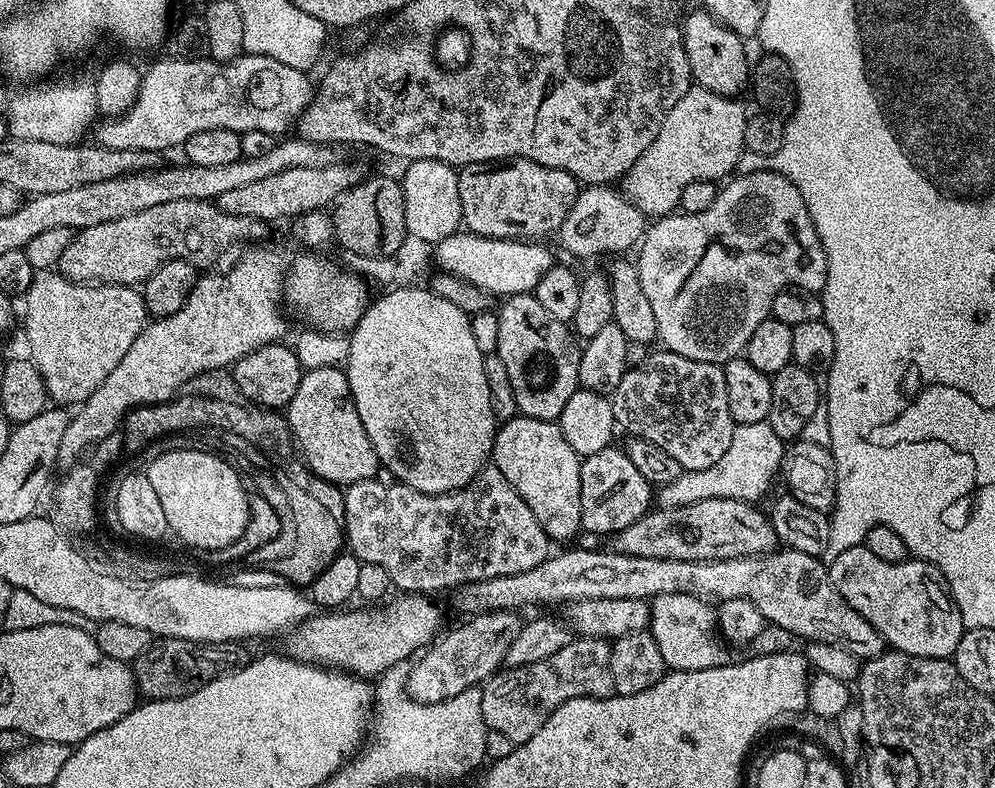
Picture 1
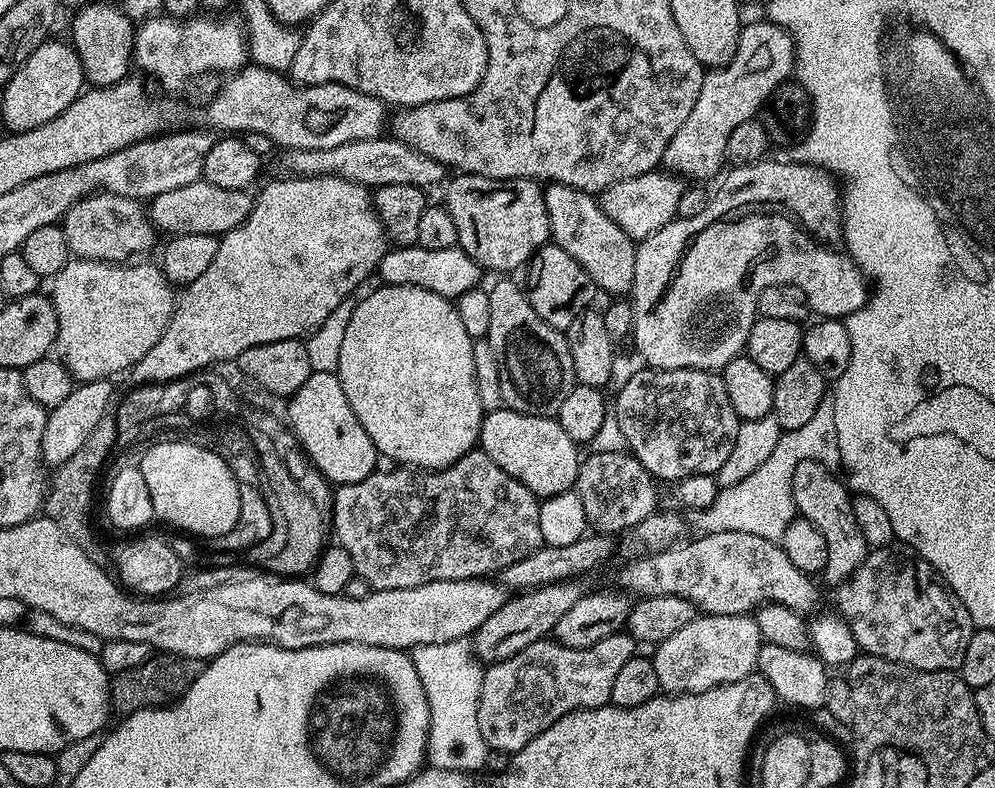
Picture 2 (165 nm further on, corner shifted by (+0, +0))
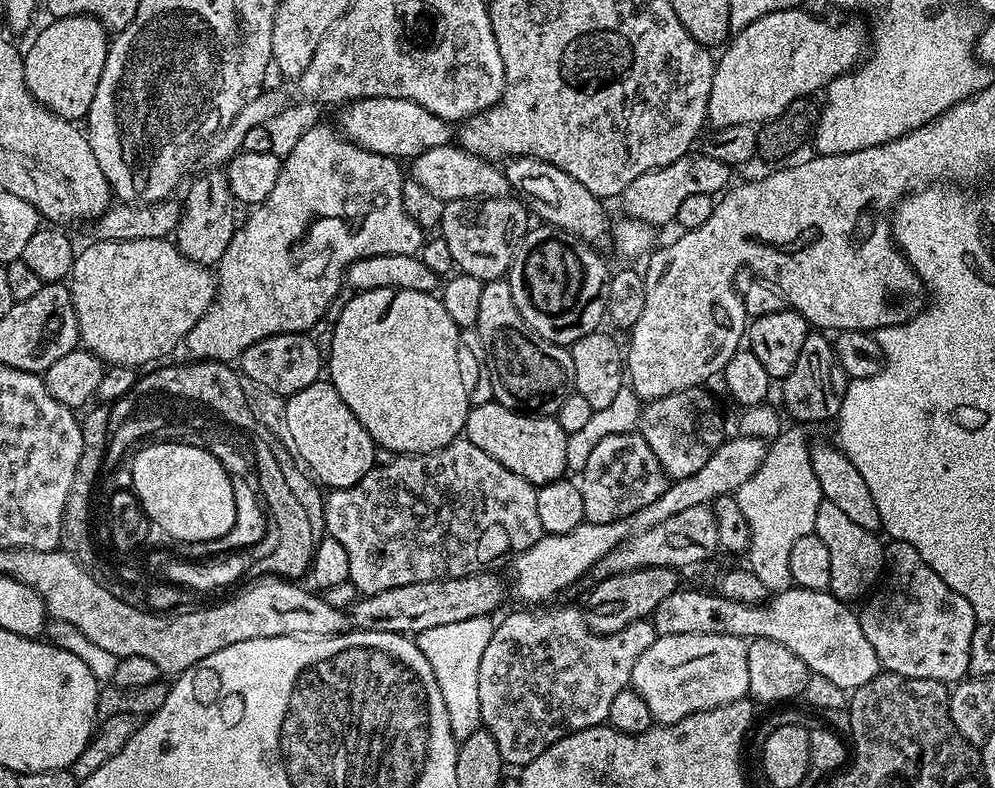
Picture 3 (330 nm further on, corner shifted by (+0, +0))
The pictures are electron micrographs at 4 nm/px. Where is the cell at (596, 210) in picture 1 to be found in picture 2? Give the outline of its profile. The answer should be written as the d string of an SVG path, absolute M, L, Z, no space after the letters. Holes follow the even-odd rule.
M657 170L638 174L638 178L614 182L614 186L599 193L598 199L600 208L608 215L610 222L618 222L618 226L631 240L639 242L677 219L678 200L685 187L685 181L681 177L667 170Z

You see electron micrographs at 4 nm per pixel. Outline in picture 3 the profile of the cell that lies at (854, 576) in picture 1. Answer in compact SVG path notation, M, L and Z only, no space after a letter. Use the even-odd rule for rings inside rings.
M887 541L882 579L864 602L864 609L858 612L862 634L866 634L870 646L874 646L874 654L878 654L878 662L883 671L902 674L906 678L941 680L949 686L969 675L970 638L974 638L978 623L974 610L970 602L958 594L958 590L950 590L950 586L946 586L946 582L942 582L942 578L938 578L938 574L934 574L926 562L922 562L922 554L918 554L910 542Z

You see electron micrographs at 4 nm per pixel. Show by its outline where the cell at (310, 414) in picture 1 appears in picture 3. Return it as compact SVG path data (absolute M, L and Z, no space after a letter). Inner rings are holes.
M327 379L315 380L306 390L285 399L287 439L303 467L325 489L354 486L377 463L377 445L358 422L358 418L342 402L342 394Z

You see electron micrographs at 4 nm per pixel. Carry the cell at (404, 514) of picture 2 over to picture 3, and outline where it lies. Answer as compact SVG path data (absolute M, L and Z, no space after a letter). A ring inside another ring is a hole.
M457 438L436 452L400 454L392 458L389 464L382 464L372 467L354 486L329 491L324 501L327 535L342 542L342 547L346 549L346 558L350 558L348 579L360 594L373 596L382 590L394 590L394 586L410 586L414 582L453 580L463 576L473 576L476 572L485 571L489 566L492 566L499 556L504 556L507 552L512 552L511 554L524 552L530 546L534 546L534 542L538 542L541 536L545 535L541 519L538 518L537 489L534 485L526 482L518 474L506 470L506 466L502 466L502 462L490 458L490 454L486 454L486 450L478 450L478 446L474 446L474 442L470 442L467 438Z

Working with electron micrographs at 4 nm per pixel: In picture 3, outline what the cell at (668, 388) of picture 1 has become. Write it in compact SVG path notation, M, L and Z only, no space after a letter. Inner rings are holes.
M701 386L672 392L649 401L641 409L637 429L669 479L681 480L694 474L706 466L718 446L724 444L728 434L724 430L724 418L708 390Z

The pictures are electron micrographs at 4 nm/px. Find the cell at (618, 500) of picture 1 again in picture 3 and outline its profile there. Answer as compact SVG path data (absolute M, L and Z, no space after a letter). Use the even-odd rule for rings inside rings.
M639 431L611 432L596 443L590 458L586 458L586 466L578 473L584 520L590 524L624 520L650 506L667 490L669 483L658 458Z

